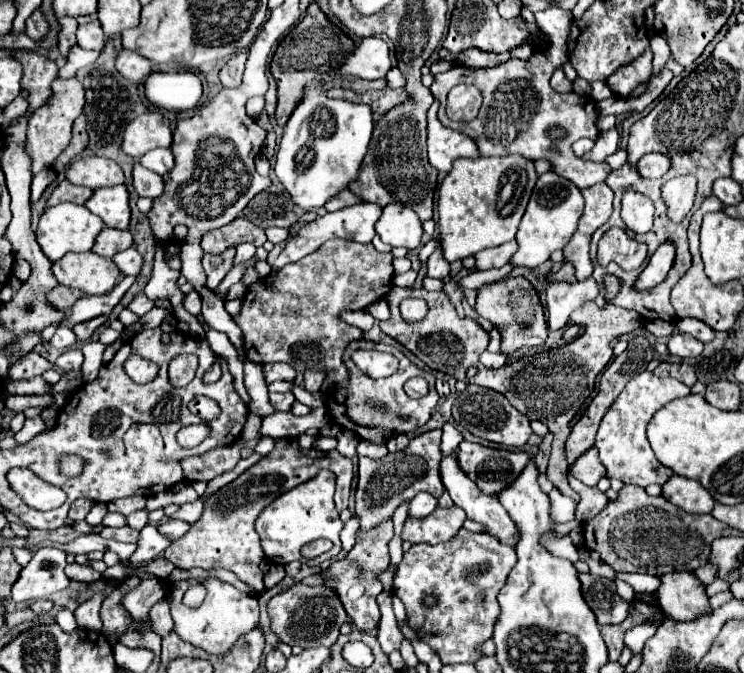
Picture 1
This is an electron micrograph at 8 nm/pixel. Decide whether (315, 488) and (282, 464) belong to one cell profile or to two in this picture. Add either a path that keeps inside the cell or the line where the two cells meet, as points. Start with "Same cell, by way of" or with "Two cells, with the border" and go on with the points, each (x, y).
Two cells, with the border (280, 497), (290, 491), (290, 489), (294, 489), (294, 487), (317, 477), (321, 470), (328, 470), (336, 476), (336, 507)

